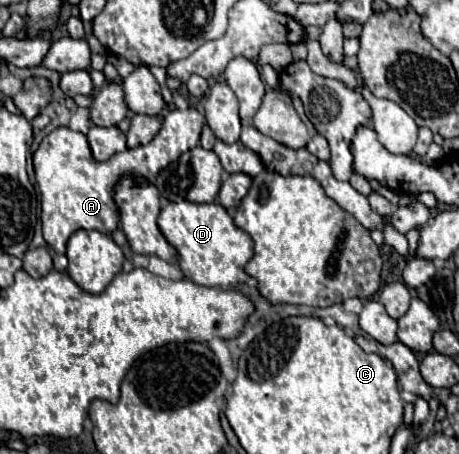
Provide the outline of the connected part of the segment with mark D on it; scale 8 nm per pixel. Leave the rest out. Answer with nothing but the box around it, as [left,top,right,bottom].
[158,203,252,287]

